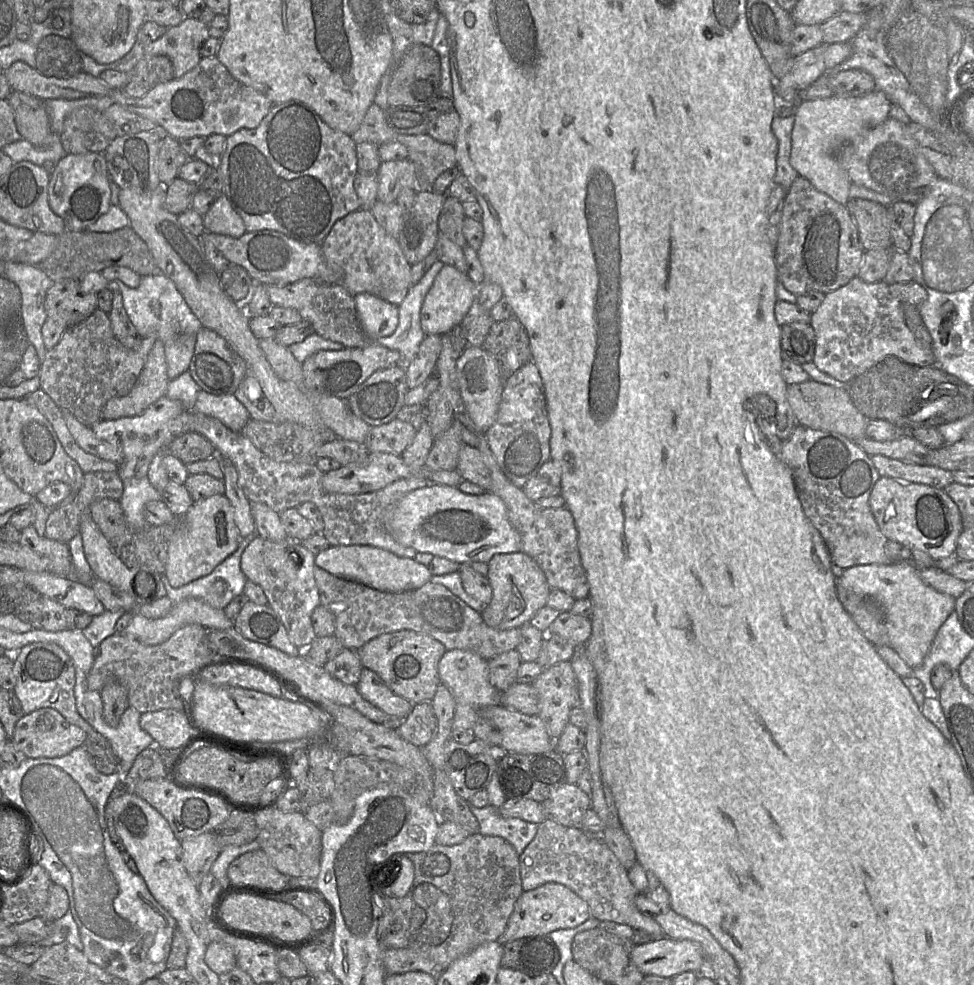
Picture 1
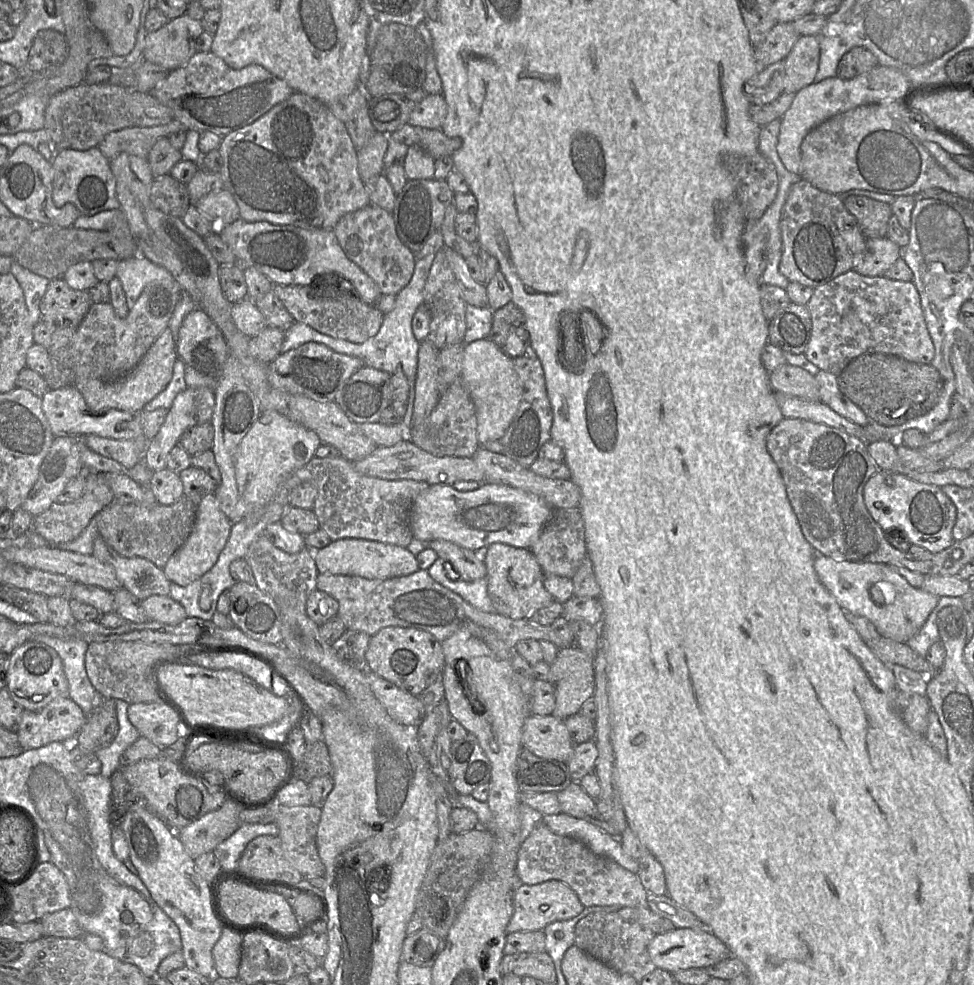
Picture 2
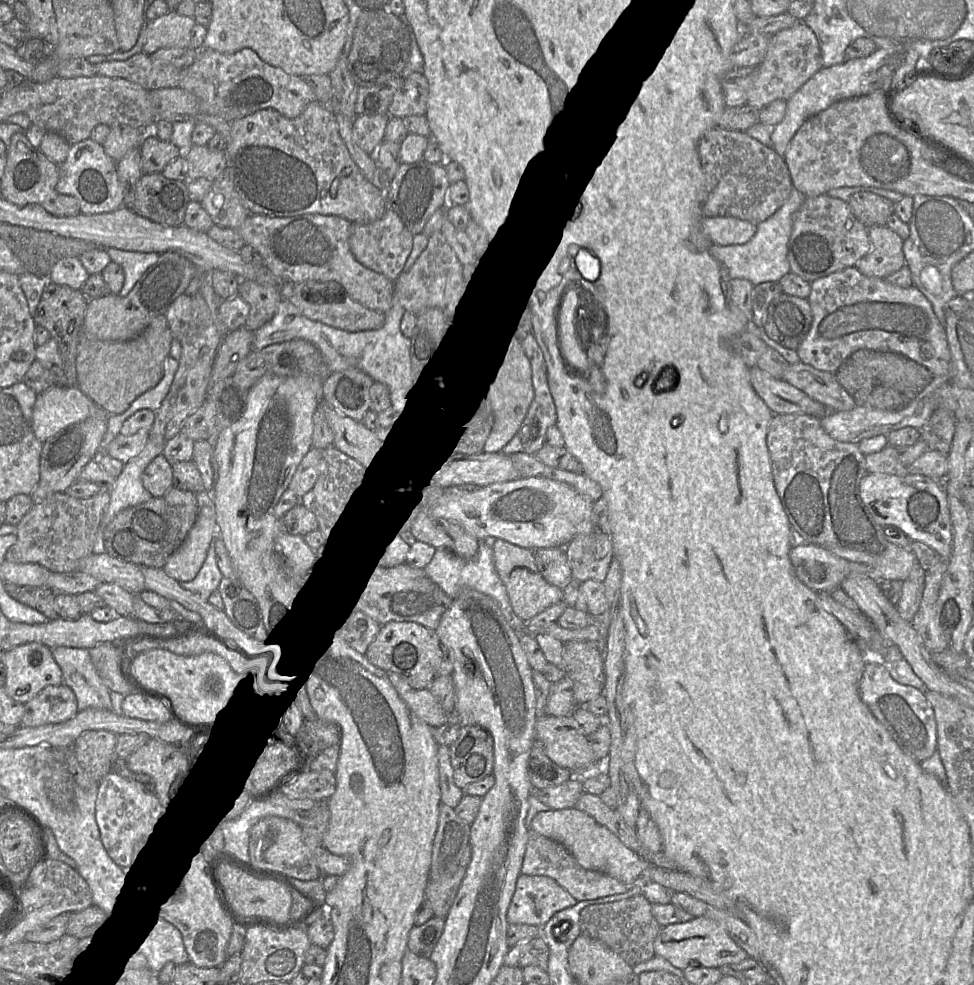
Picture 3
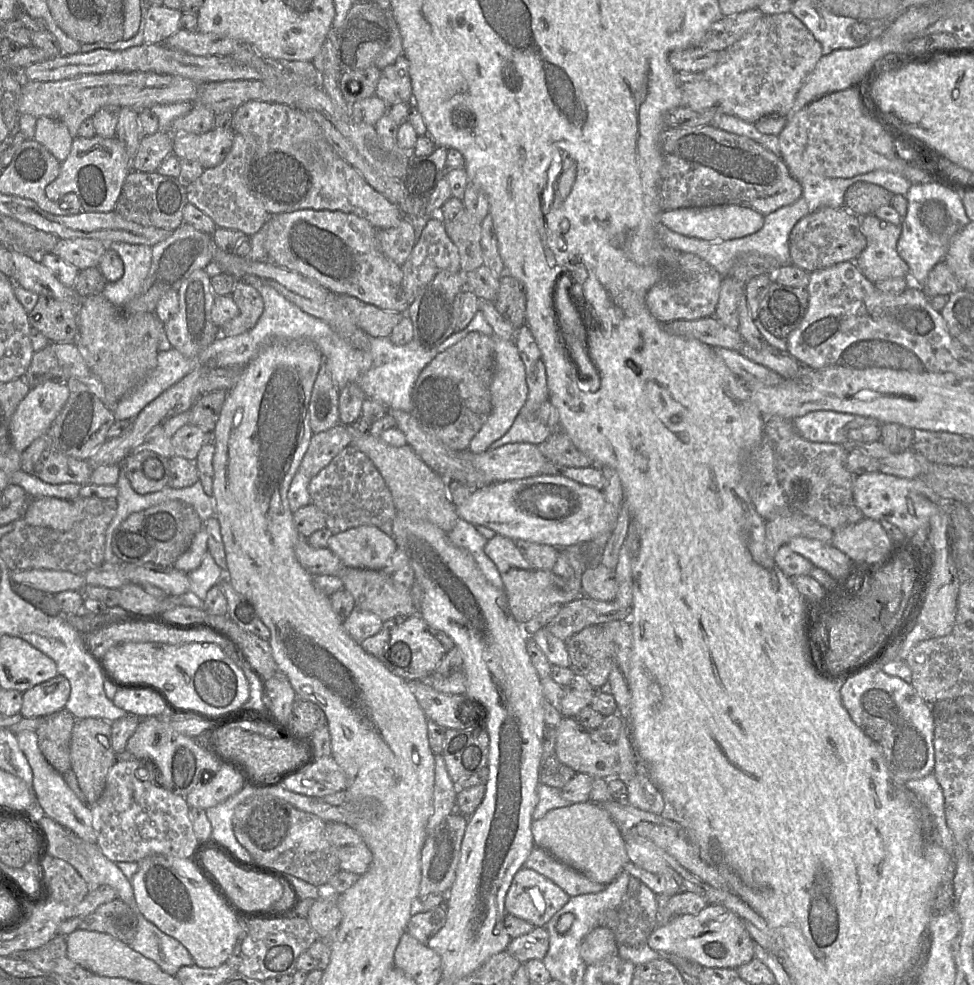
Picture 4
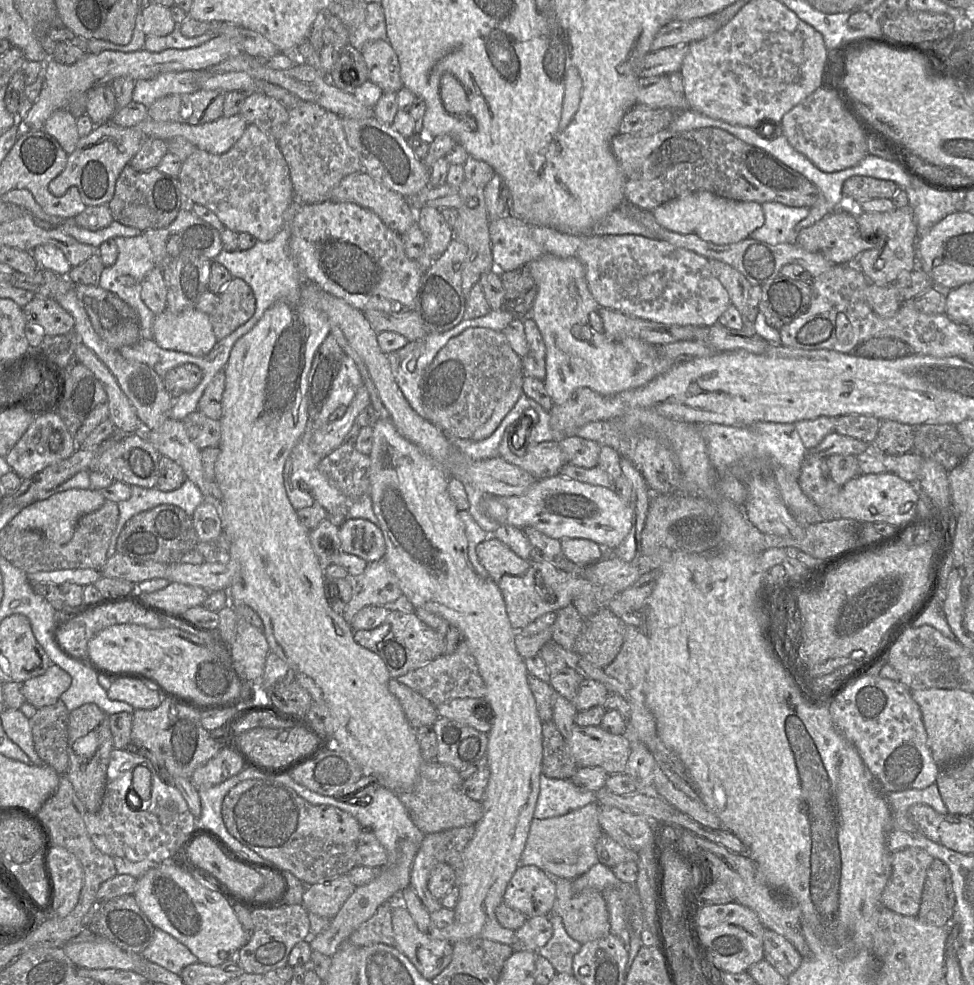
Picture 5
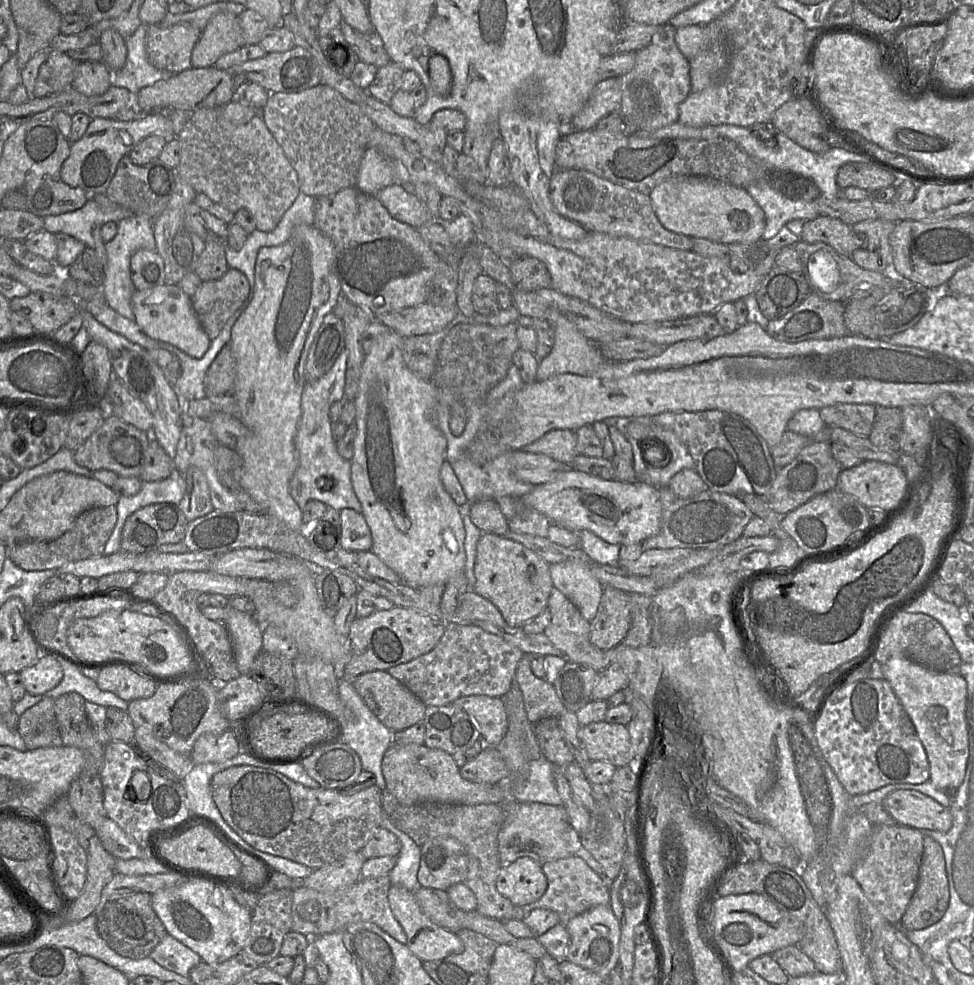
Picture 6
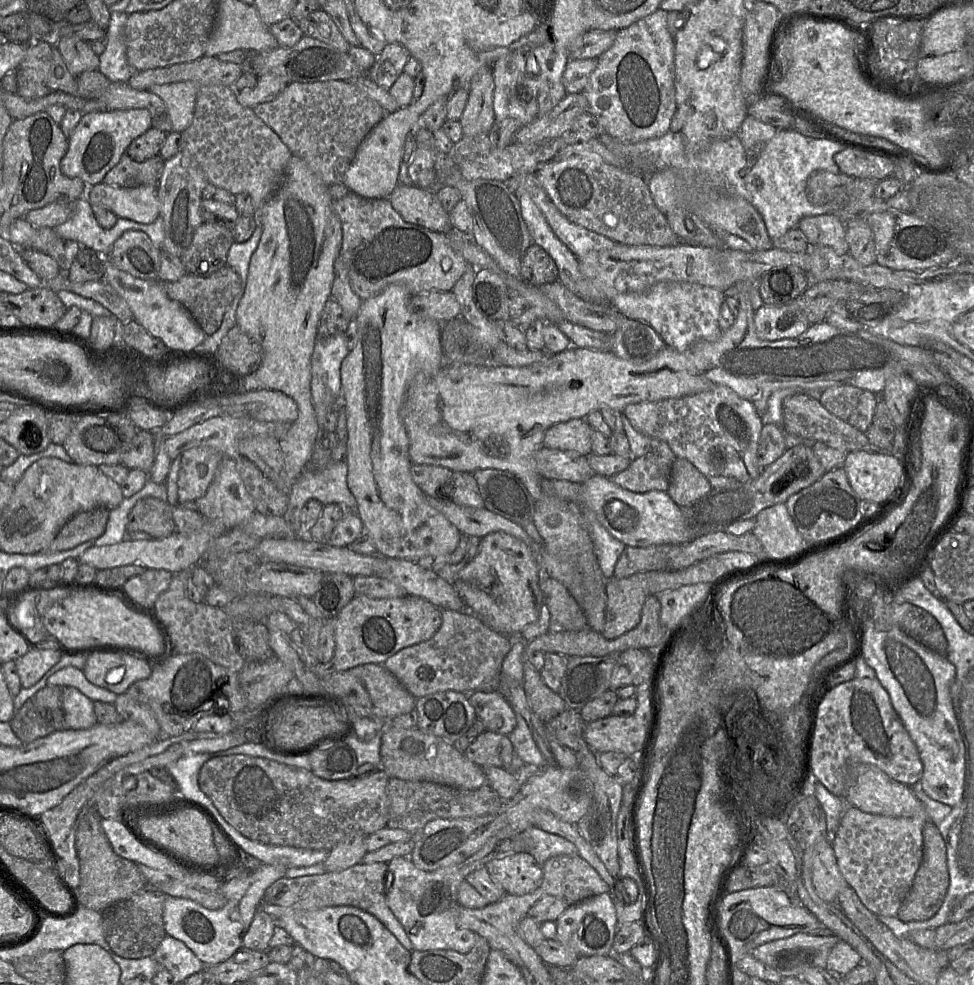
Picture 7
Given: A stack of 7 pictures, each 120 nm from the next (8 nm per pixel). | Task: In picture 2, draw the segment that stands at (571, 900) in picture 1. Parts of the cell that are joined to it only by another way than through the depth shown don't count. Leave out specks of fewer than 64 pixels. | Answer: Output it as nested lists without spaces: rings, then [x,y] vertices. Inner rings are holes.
[[[548,880],[535,885],[521,883],[513,897],[513,914],[507,924],[506,932],[543,931],[548,924],[572,919],[583,909],[584,906],[577,894],[562,881]]]

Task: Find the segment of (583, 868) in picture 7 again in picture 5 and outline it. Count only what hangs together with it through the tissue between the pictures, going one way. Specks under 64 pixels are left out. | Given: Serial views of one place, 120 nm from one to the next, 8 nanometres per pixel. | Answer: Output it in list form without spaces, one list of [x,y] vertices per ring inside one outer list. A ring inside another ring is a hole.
[[[552,877],[556,886],[556,898],[549,915],[561,917],[564,928],[568,935],[574,940],[584,944],[610,934],[610,920],[606,901],[603,894],[592,888],[575,890],[573,881],[562,878]]]

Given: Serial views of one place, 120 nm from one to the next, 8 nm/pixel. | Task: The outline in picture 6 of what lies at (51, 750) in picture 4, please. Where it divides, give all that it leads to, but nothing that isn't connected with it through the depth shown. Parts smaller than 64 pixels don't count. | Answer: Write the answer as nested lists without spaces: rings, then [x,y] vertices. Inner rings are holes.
[[[47,696],[19,716],[18,732],[28,750],[63,745],[54,710],[55,699]]]

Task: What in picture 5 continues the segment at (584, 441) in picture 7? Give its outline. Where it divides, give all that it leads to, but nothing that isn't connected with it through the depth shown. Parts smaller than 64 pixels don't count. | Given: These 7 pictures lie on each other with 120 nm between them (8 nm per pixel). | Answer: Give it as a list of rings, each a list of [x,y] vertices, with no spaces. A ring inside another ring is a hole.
[[[508,429],[500,443],[499,457],[518,466],[532,475],[536,481],[547,479],[560,474],[567,464],[562,452],[560,441],[546,441],[530,444],[525,447],[525,442],[514,447],[512,441],[514,429]]]

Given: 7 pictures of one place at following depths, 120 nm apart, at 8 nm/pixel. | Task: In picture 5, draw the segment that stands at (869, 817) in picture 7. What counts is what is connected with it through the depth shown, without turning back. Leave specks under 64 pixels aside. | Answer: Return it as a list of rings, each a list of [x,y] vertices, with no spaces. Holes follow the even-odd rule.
[[[908,847],[892,852],[892,873],[881,895],[883,906],[900,915],[917,916],[920,909],[927,871],[933,860],[934,858],[925,850],[915,847]]]

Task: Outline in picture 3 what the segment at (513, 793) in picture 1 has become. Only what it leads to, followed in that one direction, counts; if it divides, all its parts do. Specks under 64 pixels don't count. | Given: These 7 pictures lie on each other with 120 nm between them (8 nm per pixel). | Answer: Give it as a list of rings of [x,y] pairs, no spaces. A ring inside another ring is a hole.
[[[535,740],[530,751],[527,774],[532,791],[559,786],[575,777],[575,774],[558,766],[545,753],[543,743]]]

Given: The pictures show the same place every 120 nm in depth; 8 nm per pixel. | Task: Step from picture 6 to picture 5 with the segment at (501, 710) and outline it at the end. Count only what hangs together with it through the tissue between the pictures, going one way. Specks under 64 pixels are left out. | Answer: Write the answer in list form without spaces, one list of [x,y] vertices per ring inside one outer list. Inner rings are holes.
[[[459,698],[446,701],[436,706],[439,717],[456,720],[488,733],[491,729],[491,714],[484,698]]]

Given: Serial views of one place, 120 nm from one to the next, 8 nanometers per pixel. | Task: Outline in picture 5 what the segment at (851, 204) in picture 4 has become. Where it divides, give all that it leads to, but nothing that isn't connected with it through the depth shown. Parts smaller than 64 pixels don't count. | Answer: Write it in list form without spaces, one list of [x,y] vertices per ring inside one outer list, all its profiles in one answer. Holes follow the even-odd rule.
[[[858,175],[849,177],[842,185],[845,203],[858,203],[875,198],[891,199],[898,190],[899,187],[892,181]]]

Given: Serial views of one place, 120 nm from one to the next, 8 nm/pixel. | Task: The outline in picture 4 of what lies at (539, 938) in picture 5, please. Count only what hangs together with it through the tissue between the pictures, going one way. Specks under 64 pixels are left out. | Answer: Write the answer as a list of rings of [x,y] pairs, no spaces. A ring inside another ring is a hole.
[[[535,927],[531,932],[511,939],[507,952],[521,964],[532,959],[543,960],[549,948],[546,927]]]

